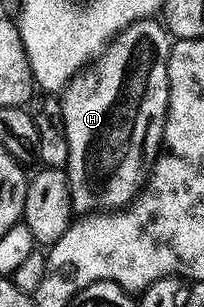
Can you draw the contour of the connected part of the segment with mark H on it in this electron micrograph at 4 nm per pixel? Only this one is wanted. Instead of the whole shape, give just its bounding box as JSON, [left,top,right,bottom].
[60,18,173,214]

